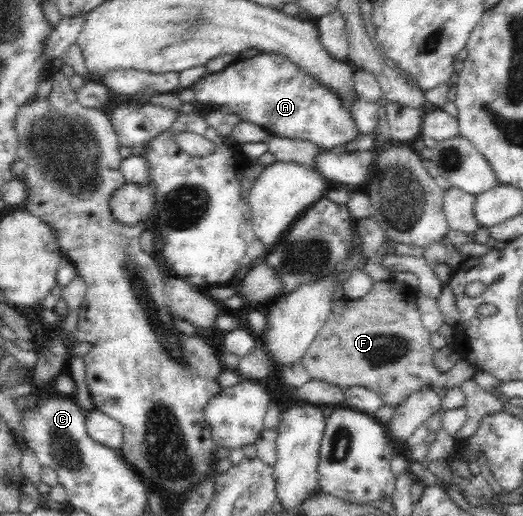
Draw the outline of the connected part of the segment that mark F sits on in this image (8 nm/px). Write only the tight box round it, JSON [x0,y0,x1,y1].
[301,279,476,406]

